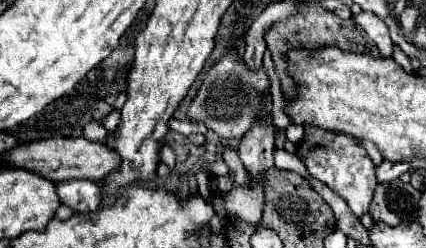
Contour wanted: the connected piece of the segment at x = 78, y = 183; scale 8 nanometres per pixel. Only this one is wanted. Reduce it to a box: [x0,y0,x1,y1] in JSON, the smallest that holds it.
[55,179,103,213]

